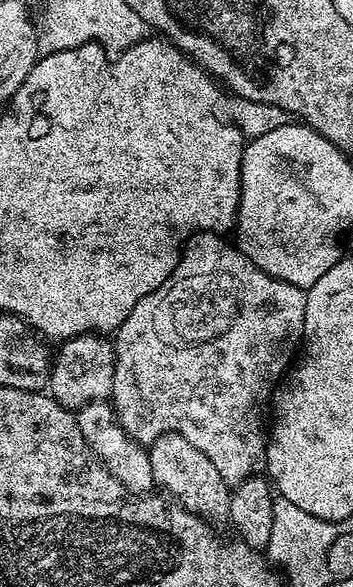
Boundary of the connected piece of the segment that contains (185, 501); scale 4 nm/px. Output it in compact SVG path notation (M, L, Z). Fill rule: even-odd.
M166 433L149 446L149 452L156 486L164 485L168 489L166 492L174 500L204 519L228 516L227 508L231 502L229 486L223 480L221 471L217 471L217 467L211 462L211 457L205 455L205 451L193 447L193 443L189 443L189 439L185 439L180 433Z

